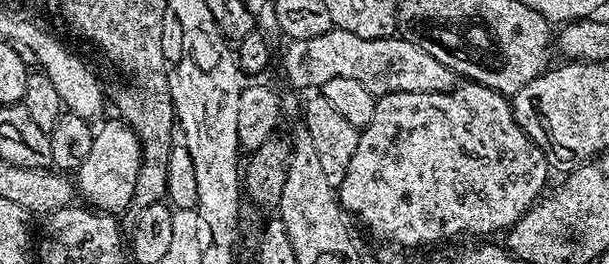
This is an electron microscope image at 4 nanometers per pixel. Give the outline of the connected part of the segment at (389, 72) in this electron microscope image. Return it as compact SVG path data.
M336 27L306 41L290 40L285 49L285 73L299 88L320 87L327 79L356 79L377 97L389 93L448 93L454 88L455 74L443 67L439 59L427 55L399 35L365 39Z

